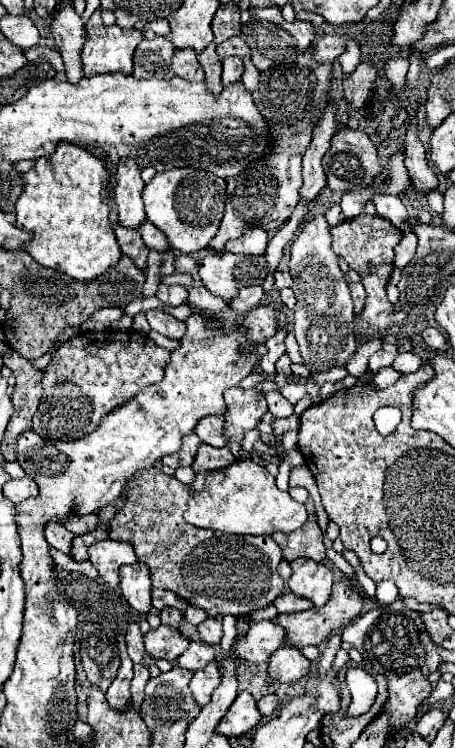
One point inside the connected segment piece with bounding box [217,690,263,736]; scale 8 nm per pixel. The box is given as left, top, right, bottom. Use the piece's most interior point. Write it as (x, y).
(243, 715)

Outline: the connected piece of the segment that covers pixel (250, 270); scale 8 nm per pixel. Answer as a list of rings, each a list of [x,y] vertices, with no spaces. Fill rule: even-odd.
[[[231,252],[207,254],[199,260],[199,276],[203,284],[219,298],[231,300],[239,288],[263,284],[267,278],[267,260],[261,256],[237,256]]]

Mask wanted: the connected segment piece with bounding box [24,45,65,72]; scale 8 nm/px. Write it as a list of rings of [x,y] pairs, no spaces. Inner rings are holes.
[[[34,46],[24,49],[24,55],[29,62],[49,62],[57,72],[65,70],[60,52],[47,46]]]

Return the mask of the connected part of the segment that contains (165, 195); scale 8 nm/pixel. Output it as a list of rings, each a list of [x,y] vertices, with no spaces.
[[[173,168],[155,174],[143,190],[147,220],[165,232],[167,242],[181,254],[191,254],[205,248],[217,234],[227,200],[227,182],[205,170]]]

